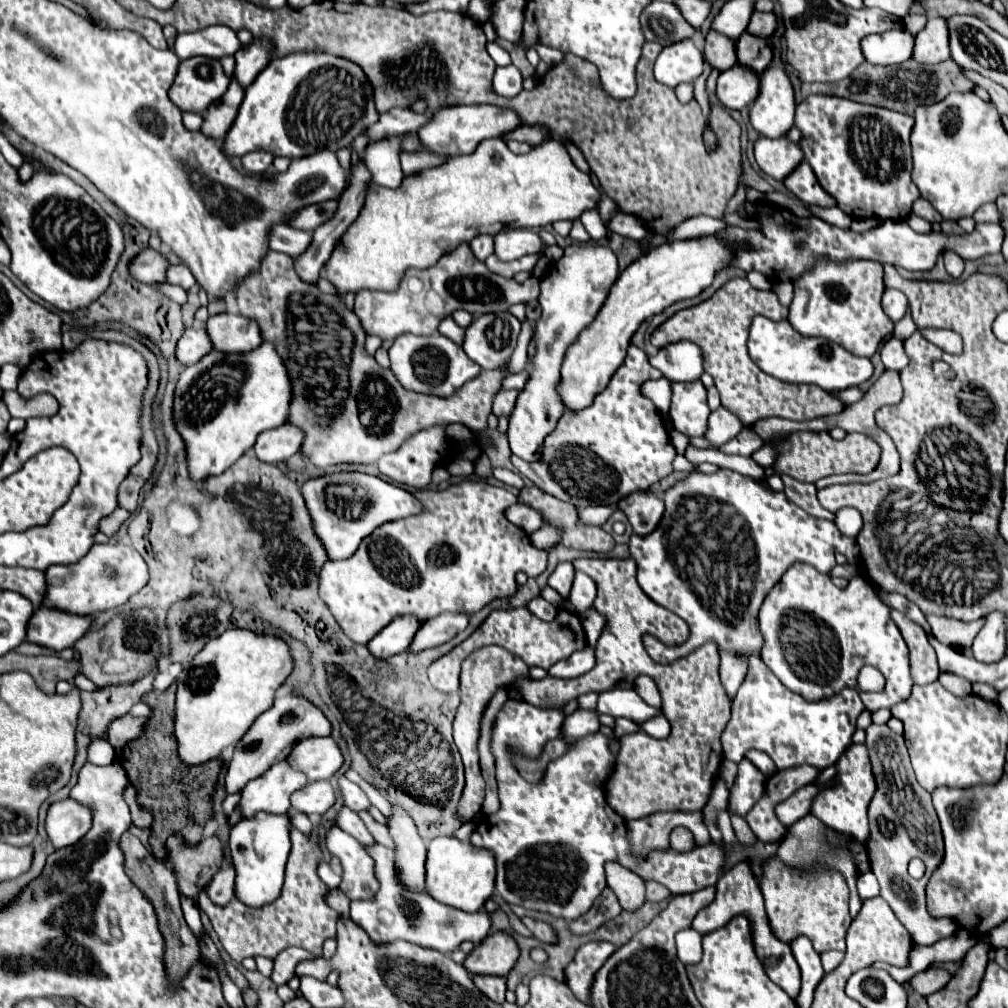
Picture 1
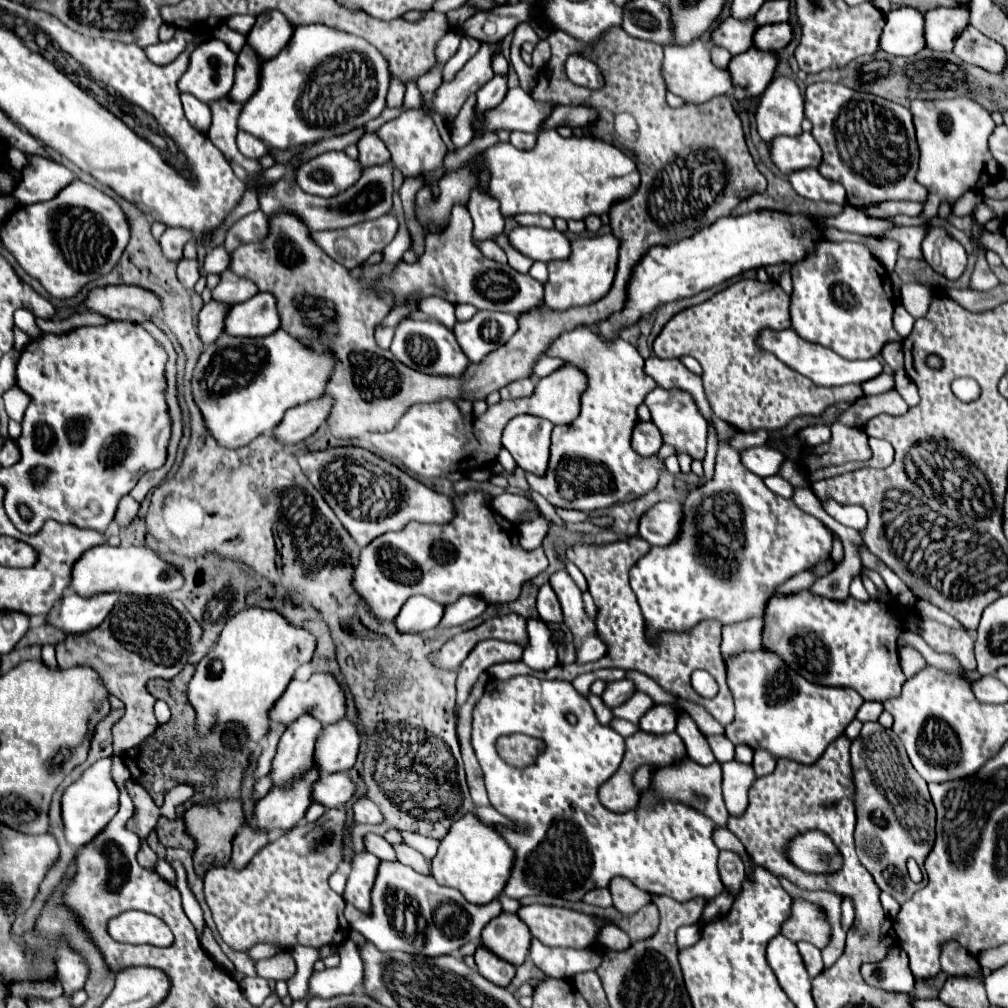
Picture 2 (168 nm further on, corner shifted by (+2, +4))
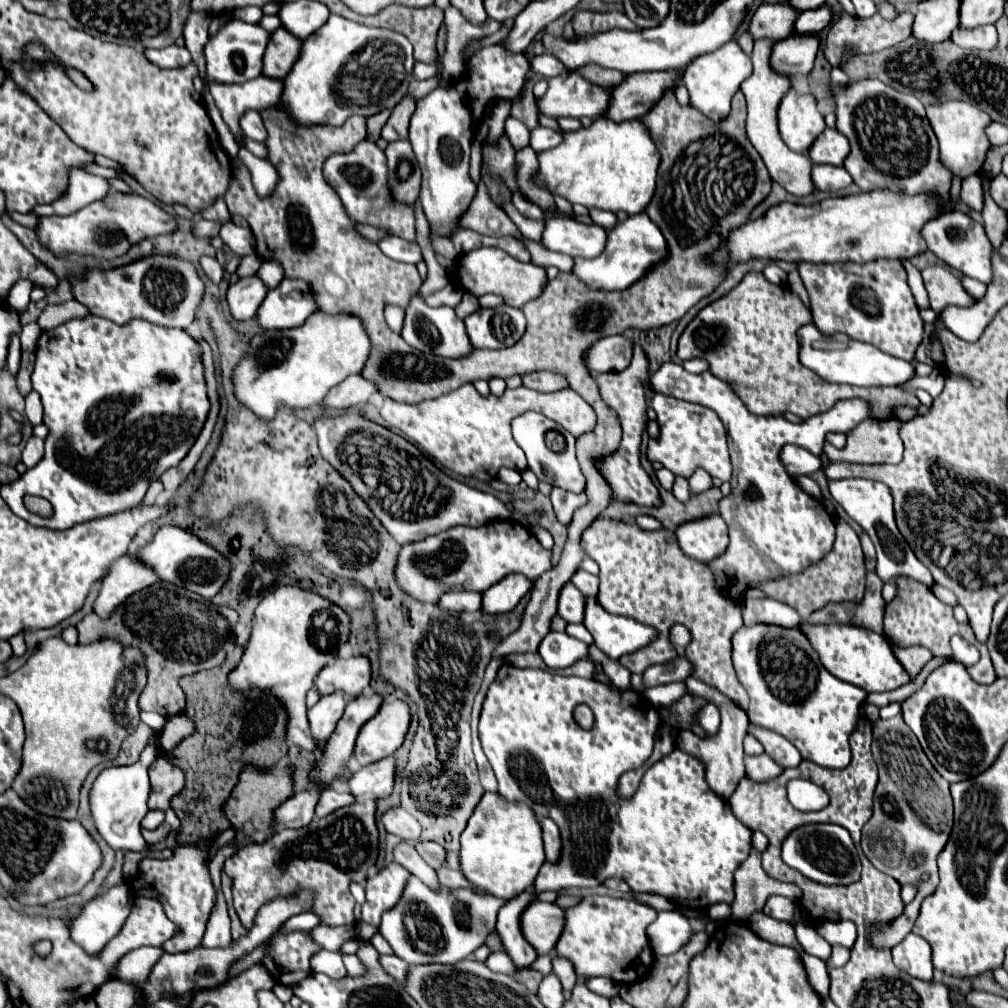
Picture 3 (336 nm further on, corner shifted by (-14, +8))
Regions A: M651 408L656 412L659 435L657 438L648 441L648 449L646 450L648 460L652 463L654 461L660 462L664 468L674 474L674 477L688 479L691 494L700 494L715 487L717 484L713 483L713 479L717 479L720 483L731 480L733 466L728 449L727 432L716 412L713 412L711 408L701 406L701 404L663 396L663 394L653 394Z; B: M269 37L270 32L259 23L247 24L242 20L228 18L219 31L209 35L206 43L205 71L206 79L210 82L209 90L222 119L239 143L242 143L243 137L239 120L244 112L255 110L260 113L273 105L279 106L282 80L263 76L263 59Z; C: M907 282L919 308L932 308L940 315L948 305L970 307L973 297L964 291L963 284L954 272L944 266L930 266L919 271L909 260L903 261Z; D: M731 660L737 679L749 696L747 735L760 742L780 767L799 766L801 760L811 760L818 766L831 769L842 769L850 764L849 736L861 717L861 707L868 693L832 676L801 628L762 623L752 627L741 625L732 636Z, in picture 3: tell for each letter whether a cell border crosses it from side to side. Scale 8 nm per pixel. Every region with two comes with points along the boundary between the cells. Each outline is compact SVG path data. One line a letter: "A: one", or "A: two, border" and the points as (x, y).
A: two, border (688, 479), (698, 467), (712, 479)
B: two, border (262, 75), (241, 83), (210, 82)
C: two, border (921, 271), (920, 275), (927, 291), (930, 306)
D: two, border (749, 723), (758, 723), (771, 731), (779, 733), (799, 752), (803, 759)

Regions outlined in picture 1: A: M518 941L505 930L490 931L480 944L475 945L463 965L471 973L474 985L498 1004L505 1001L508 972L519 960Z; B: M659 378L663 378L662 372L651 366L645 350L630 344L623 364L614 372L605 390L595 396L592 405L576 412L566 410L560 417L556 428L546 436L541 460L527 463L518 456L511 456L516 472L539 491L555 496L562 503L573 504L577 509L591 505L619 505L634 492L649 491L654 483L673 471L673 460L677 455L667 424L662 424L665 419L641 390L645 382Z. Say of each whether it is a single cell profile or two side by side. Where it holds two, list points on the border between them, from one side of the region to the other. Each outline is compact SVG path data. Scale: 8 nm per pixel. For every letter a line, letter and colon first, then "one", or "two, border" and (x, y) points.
A: two, border (472, 974), (484, 973), (504, 975), (506, 977)
B: one

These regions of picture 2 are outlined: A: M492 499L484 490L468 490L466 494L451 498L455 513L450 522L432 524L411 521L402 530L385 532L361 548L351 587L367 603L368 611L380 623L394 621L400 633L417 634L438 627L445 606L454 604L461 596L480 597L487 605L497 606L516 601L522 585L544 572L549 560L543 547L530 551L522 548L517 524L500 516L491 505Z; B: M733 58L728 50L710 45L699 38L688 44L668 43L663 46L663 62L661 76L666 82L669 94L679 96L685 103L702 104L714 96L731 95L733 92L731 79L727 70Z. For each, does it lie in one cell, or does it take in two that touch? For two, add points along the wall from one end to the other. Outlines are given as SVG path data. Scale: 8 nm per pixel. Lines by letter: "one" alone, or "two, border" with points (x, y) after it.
A: two, border (445, 605), (437, 603), (426, 595), (414, 594), (402, 605), (392, 620)
B: two, border (710, 45), (708, 47), (710, 60), (717, 67), (726, 69)

